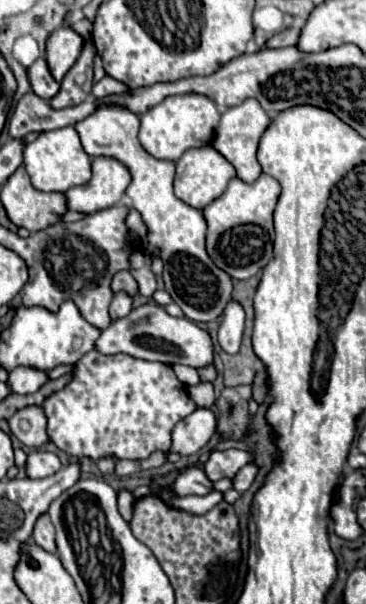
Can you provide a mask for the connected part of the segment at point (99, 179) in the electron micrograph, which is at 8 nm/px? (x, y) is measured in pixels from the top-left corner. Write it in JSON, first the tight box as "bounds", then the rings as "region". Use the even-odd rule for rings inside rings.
{"bounds":[65,157,131,213],"region":[[[95,157],[93,159],[93,177],[79,187],[71,187],[65,191],[67,209],[79,213],[95,213],[107,207],[113,207],[121,201],[127,183],[131,183],[131,175],[127,175],[127,167],[117,159]]]}

